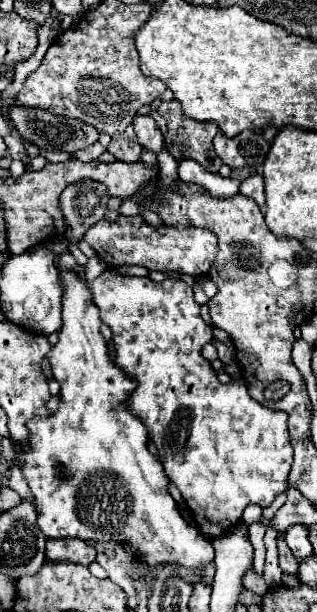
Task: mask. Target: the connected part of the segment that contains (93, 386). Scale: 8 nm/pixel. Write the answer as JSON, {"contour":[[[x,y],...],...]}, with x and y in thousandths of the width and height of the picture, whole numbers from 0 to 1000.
{"contour":[[[192,441],[192,458],[199,458],[199,471],[205,471],[205,480],[199,480],[199,536],[186,539],[186,559],[161,569],[161,575],[148,578],[148,588],[161,592],[161,601],[167,601],[167,614],[174,621],[192,627],[192,660],[174,673],[161,673],[155,680],[142,683],[98,683],[85,690],[85,703],[91,703],[91,712],[85,712],[85,725],[73,725],[66,739],[54,742],[54,752],[66,758],[66,768],[73,768],[73,778],[98,797],[98,807],[110,814],[110,824],[117,824],[117,840],[123,840],[123,859],[129,866],[155,876],[155,879],[249,879],[249,882],[268,882],[268,886],[287,886],[287,882],[306,882],[306,886],[363,886],[363,889],[382,889],[382,892],[407,892],[413,905],[438,915],[438,918],[457,918],[464,925],[502,925],[502,922],[565,922],[565,925],[603,925],[603,928],[634,928],[659,918],[672,918],[672,892],[659,882],[647,882],[647,876],[634,873],[634,866],[621,859],[603,859],[584,853],[584,846],[571,843],[552,817],[539,814],[527,794],[533,794],[533,781],[514,768],[514,758],[502,752],[502,745],[483,745],[470,735],[464,735],[464,703],[451,696],[451,690],[438,683],[426,683],[407,670],[401,670],[401,650],[426,641],[426,621],[413,614],[401,614],[350,585],[344,585],[344,569],[338,569],[338,559],[331,552],[319,549],[312,542],[312,533],[319,533],[319,523],[312,523],[312,513],[306,513],[306,503],[293,500],[287,493],[287,477],[274,471],[274,464],[237,448],[237,444],[199,444]]]}

